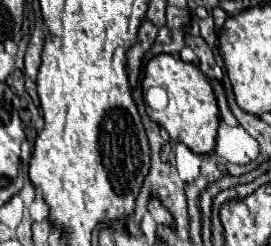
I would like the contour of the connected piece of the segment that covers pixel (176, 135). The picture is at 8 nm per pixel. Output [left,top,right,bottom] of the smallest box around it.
[142,53,218,153]

